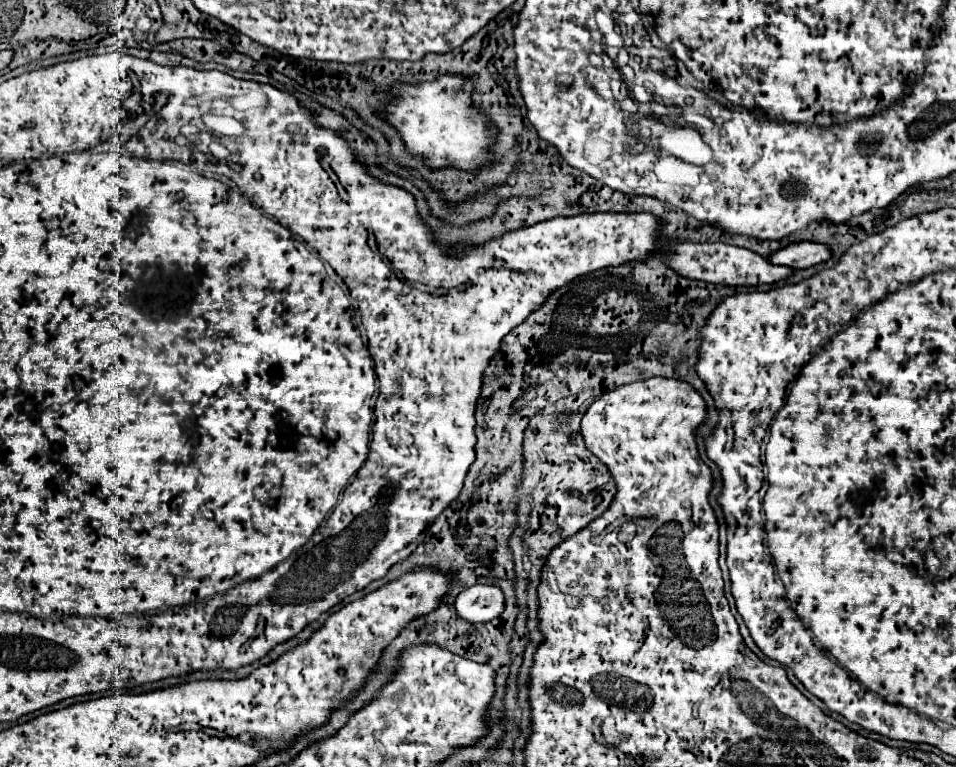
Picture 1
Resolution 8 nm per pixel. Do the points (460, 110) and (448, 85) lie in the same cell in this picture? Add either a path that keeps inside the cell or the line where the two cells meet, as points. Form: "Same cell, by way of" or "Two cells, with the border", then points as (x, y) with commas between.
Same cell, by way of (449, 99)

